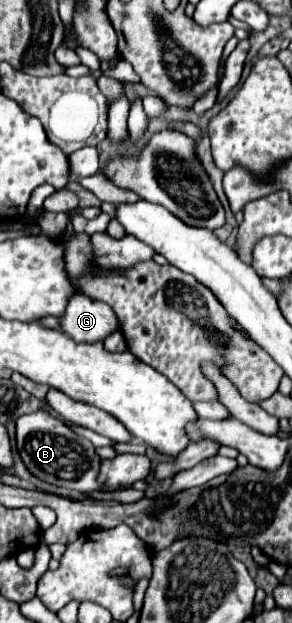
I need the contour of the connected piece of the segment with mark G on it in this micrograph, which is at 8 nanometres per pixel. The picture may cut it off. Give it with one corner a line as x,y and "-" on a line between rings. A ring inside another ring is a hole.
73,294
69,298
65,312
59,316
59,324
61,324
61,330
69,338
73,338
75,342
99,342
99,340
105,340
113,330
119,328
117,320
115,320
115,314
111,312
111,308
105,302
91,300
83,294

